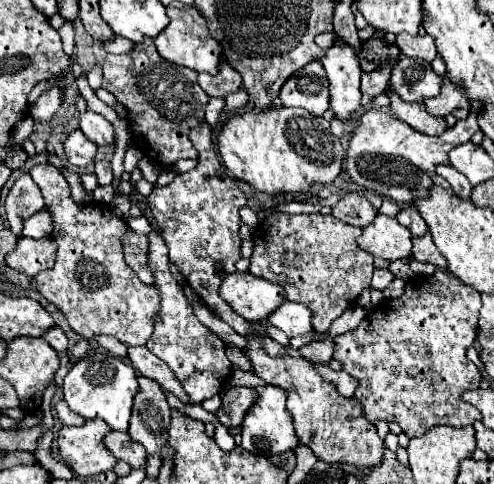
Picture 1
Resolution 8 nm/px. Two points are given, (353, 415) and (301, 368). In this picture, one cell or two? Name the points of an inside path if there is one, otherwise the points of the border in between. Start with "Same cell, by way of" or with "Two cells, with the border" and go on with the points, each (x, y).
Same cell, by way of (348, 408), (307, 396)

